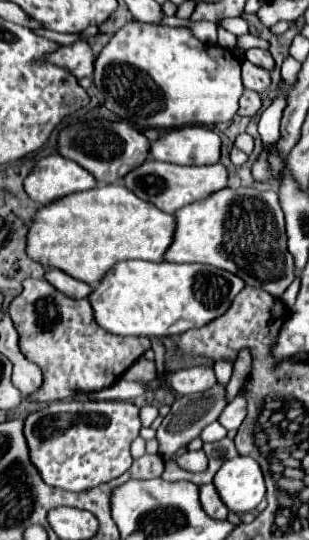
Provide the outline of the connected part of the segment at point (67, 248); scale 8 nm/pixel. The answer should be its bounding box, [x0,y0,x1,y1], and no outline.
[25,185,175,285]

